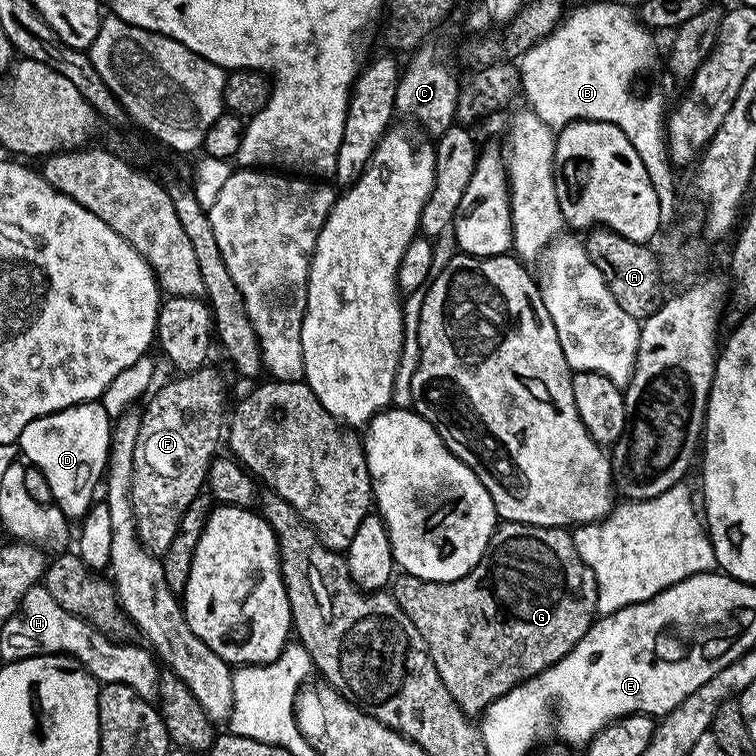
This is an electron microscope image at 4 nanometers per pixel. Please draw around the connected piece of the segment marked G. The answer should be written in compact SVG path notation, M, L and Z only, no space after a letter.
M501 523L492 533L482 558L462 578L450 582L430 582L417 576L400 574L393 579L390 591L398 602L402 614L406 614L406 618L410 618L410 622L414 622L418 634L422 634L424 647L427 648L430 658L438 670L438 678L442 680L442 686L446 686L446 690L452 695L456 705L469 718L479 717L484 709L490 707L498 698L505 696L514 686L530 679L531 676L537 676L539 672L545 672L546 669L554 667L562 657L570 654L570 650L574 650L576 643L590 630L590 626L598 616L596 579L590 568L586 566L586 562L582 562L572 541L572 533L568 528L543 528L529 524Z

